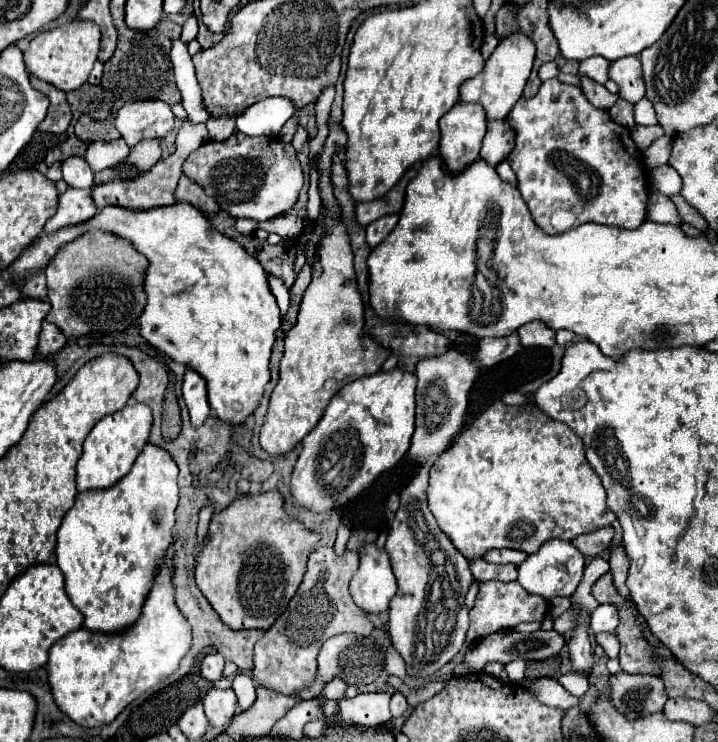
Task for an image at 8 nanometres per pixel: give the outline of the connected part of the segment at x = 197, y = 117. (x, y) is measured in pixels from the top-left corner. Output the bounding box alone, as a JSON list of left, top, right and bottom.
[172,39,210,123]

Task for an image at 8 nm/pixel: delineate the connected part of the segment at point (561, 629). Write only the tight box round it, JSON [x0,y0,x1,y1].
[554,611,574,635]

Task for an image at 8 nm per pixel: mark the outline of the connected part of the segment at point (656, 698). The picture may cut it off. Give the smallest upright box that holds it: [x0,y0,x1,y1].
[608,671,668,719]

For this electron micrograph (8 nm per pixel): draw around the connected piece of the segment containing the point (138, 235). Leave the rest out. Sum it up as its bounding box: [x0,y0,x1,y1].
[10,203,280,427]

